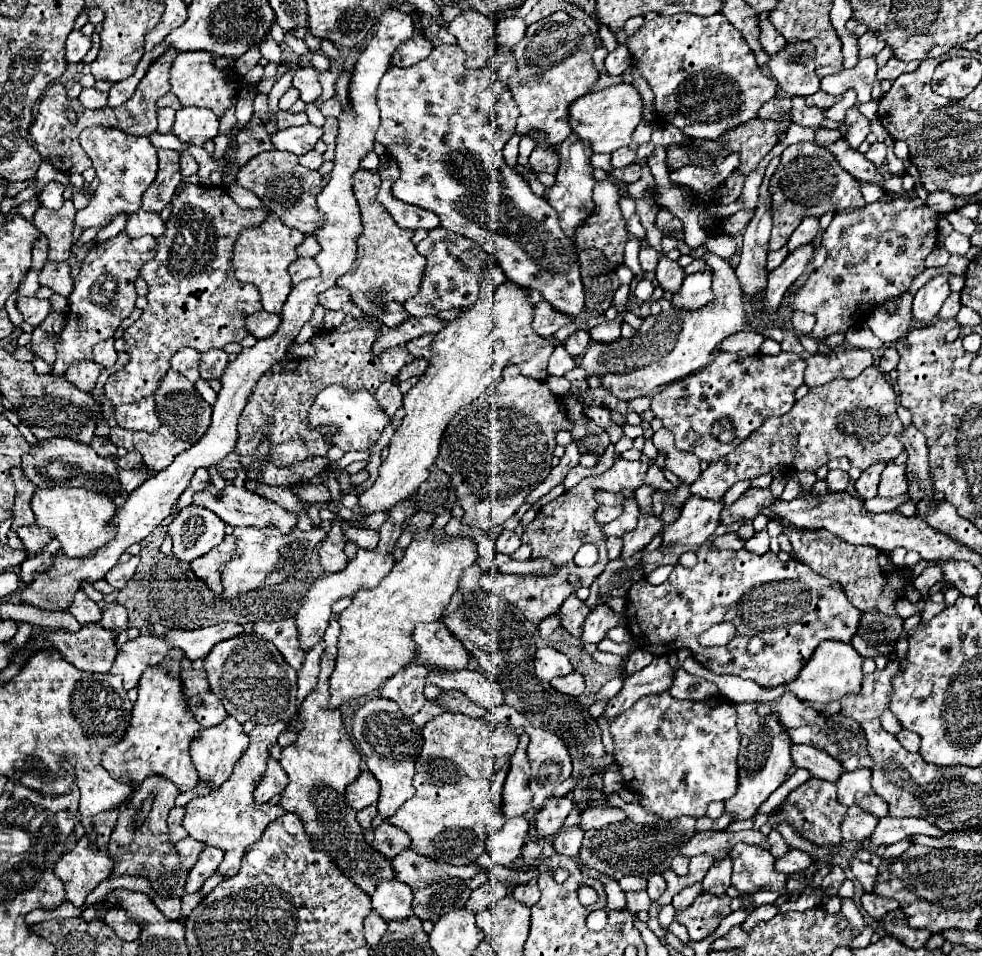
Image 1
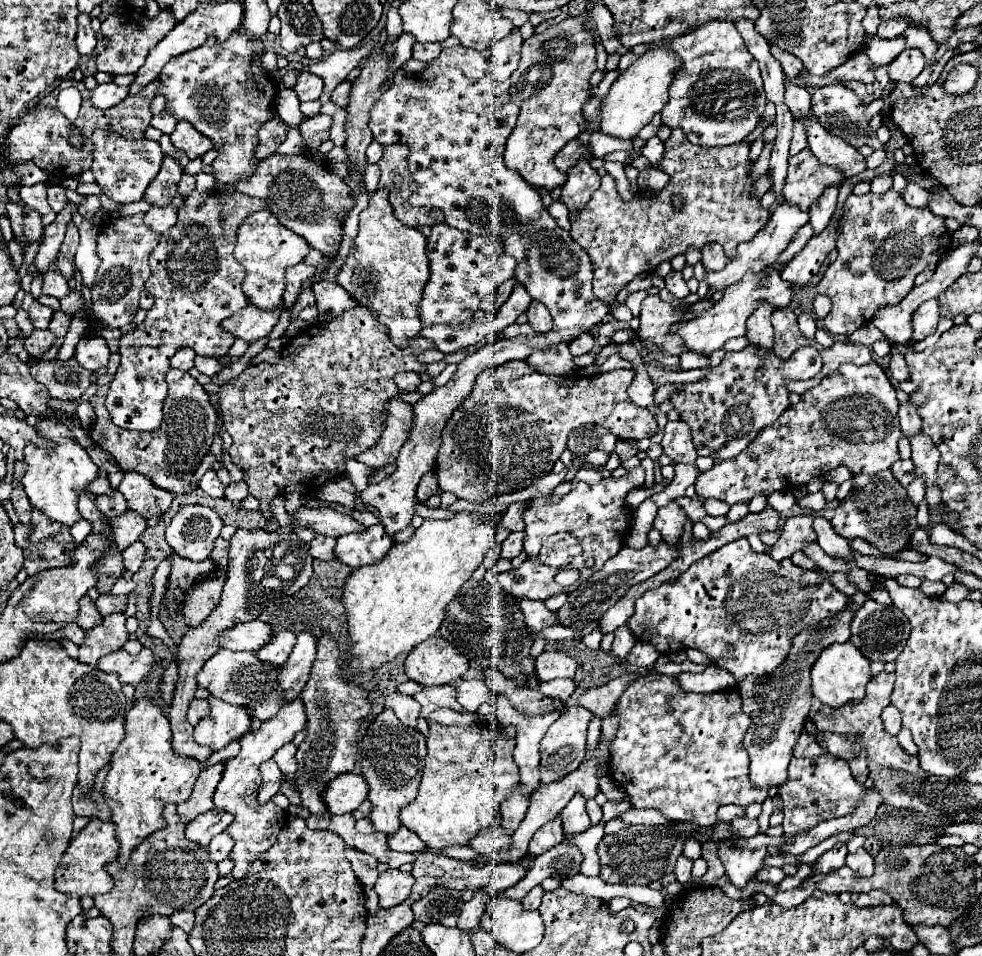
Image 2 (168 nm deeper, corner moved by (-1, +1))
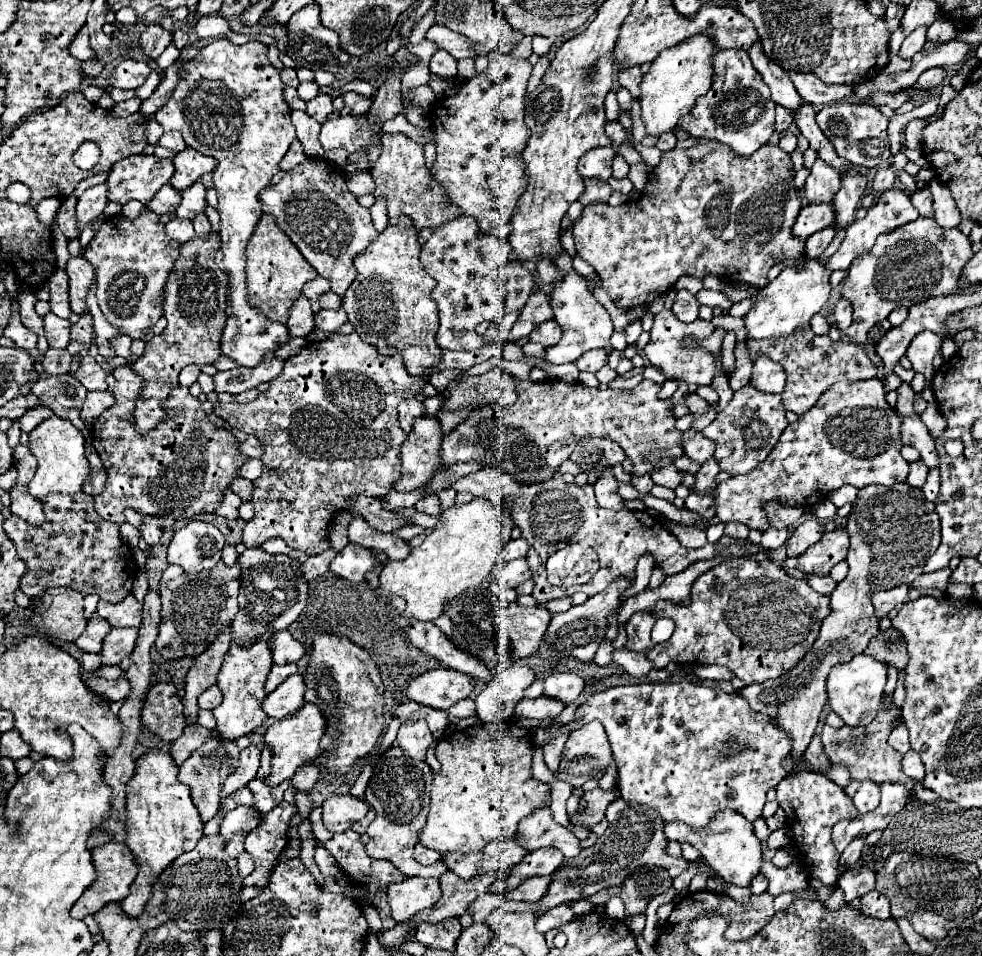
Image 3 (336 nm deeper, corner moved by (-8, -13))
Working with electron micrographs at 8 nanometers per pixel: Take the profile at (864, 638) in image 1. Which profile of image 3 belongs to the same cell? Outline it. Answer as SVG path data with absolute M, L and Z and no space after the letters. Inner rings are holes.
M891 627L889 631L879 631L879 633L869 641L869 647L865 649L865 655L871 655L871 657L875 657L877 661L895 665L899 671L903 671L905 665L907 665L907 661L909 661L903 635L901 635L897 629L893 629L893 627Z

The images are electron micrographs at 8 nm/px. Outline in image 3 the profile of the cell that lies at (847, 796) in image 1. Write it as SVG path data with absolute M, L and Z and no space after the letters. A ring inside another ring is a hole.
M797 771L777 785L779 807L787 815L787 829L793 833L795 849L799 851L799 861L805 865L809 877L821 879L825 885L837 883L837 851L831 845L831 829L841 819L853 819L859 813L853 801L845 795L841 787L829 781L821 773Z

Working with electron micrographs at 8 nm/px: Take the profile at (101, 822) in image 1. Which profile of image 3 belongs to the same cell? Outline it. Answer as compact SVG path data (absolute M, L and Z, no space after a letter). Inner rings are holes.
M105 843L101 847L93 849L93 861L97 865L97 881L85 889L85 893L77 899L77 903L71 909L73 919L83 919L87 915L95 915L99 909L103 909L109 903L121 903L129 895L129 887L133 879L137 877L137 861L135 855L129 851L125 843Z

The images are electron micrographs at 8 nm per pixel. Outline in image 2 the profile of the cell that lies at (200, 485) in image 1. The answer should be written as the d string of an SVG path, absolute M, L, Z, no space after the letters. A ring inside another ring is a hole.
M210 469L210 471L204 473L204 477L200 481L200 489L204 493L208 493L210 497L224 497L224 485L216 477L216 471L214 469Z

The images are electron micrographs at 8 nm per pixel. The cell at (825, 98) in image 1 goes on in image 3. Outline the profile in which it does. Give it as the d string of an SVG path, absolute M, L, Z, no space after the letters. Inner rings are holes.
M839 101L839 103L825 105L817 113L817 123L819 123L821 131L825 133L825 137L831 141L831 145L835 147L837 155L841 159L847 159L853 165L873 169L891 157L891 151L889 151L891 143L889 143L889 135L887 135L889 119L877 107L873 107L869 103Z

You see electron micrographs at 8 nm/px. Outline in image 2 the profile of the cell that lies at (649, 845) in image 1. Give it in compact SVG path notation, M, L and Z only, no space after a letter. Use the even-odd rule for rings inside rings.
M668 823L668 825L630 825L620 829L618 833L604 835L598 843L600 857L600 879L606 883L636 883L648 885L652 881L660 881L662 873L672 873L676 859L682 855L682 847L686 839L708 839L712 835L712 827L700 827L686 823Z

